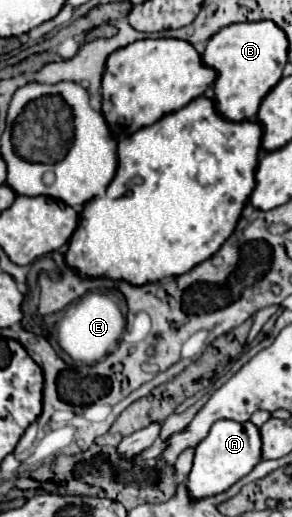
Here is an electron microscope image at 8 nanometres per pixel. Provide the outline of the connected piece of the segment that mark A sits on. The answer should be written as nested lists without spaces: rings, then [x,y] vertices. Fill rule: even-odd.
[[[219,420],[211,426],[207,438],[203,438],[195,450],[193,468],[189,472],[189,492],[193,498],[215,496],[225,492],[239,478],[249,474],[261,460],[261,434],[253,422],[235,422],[235,420]]]

